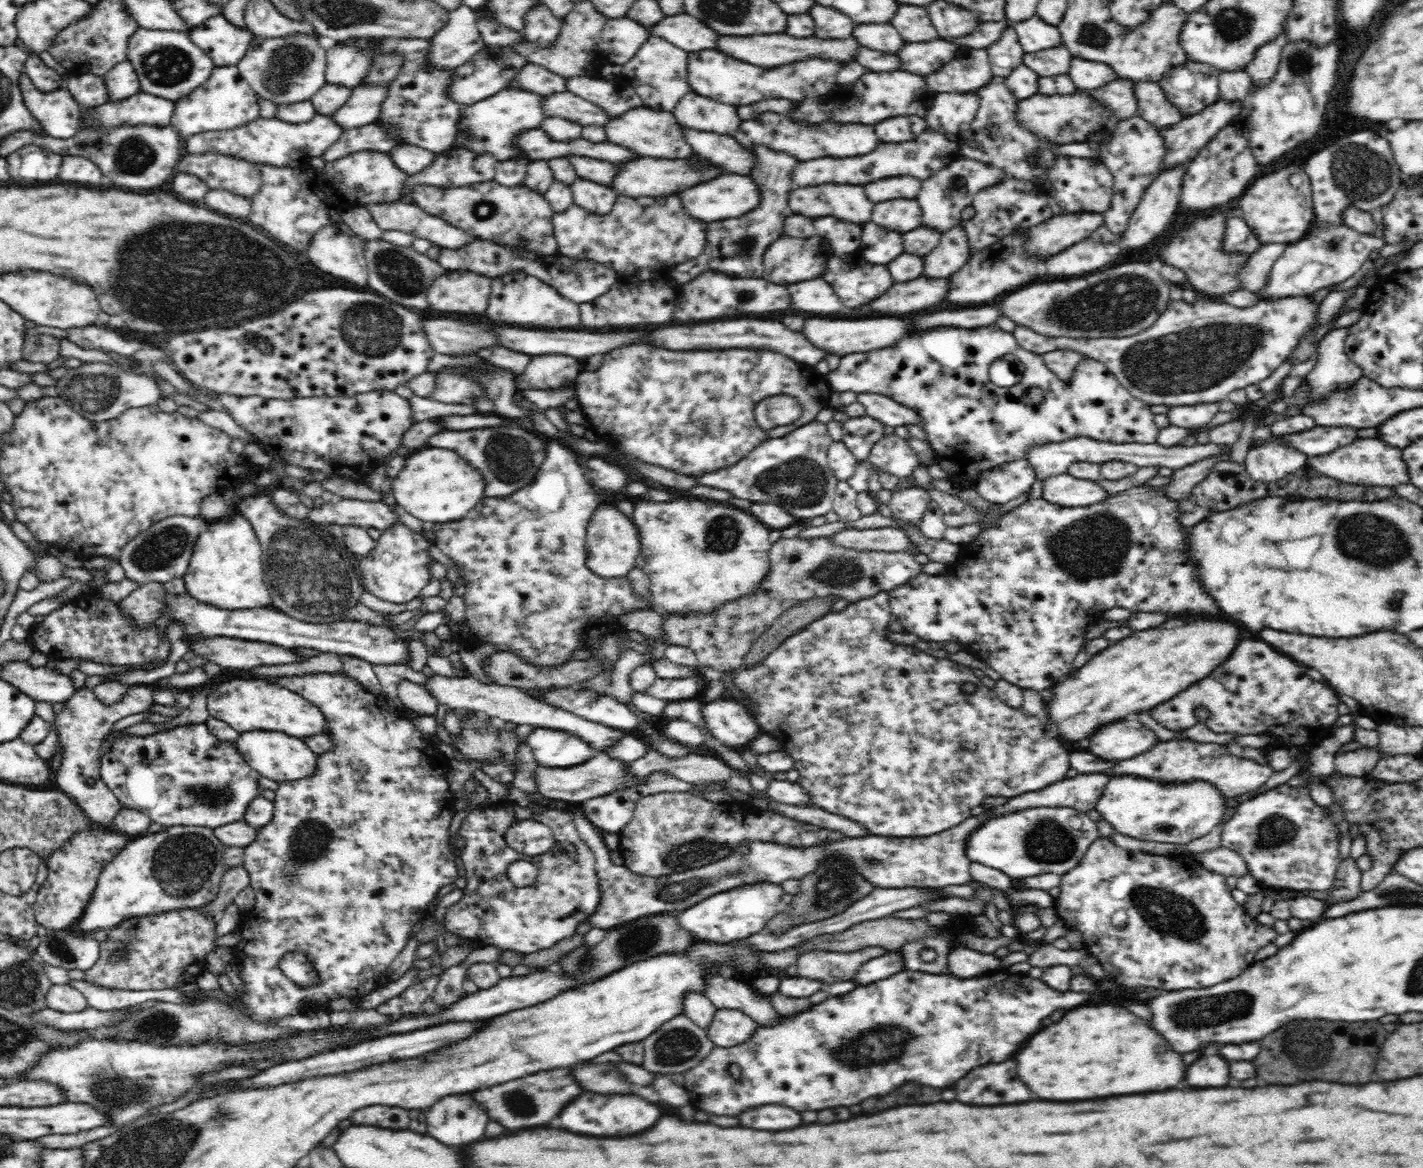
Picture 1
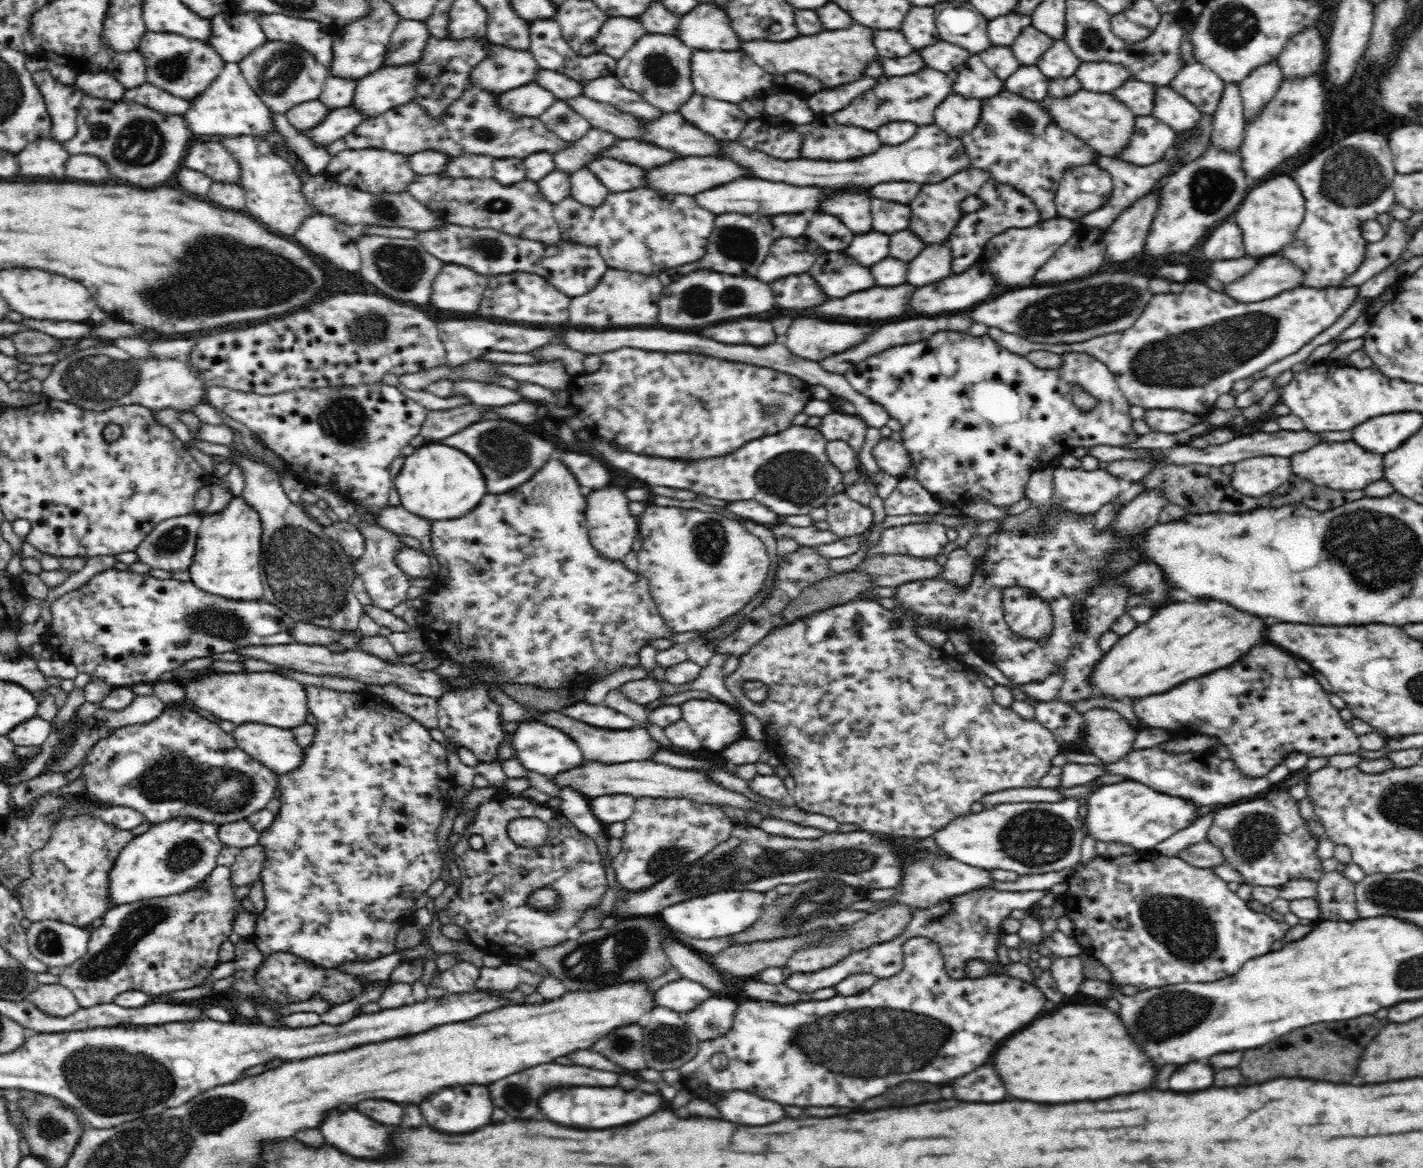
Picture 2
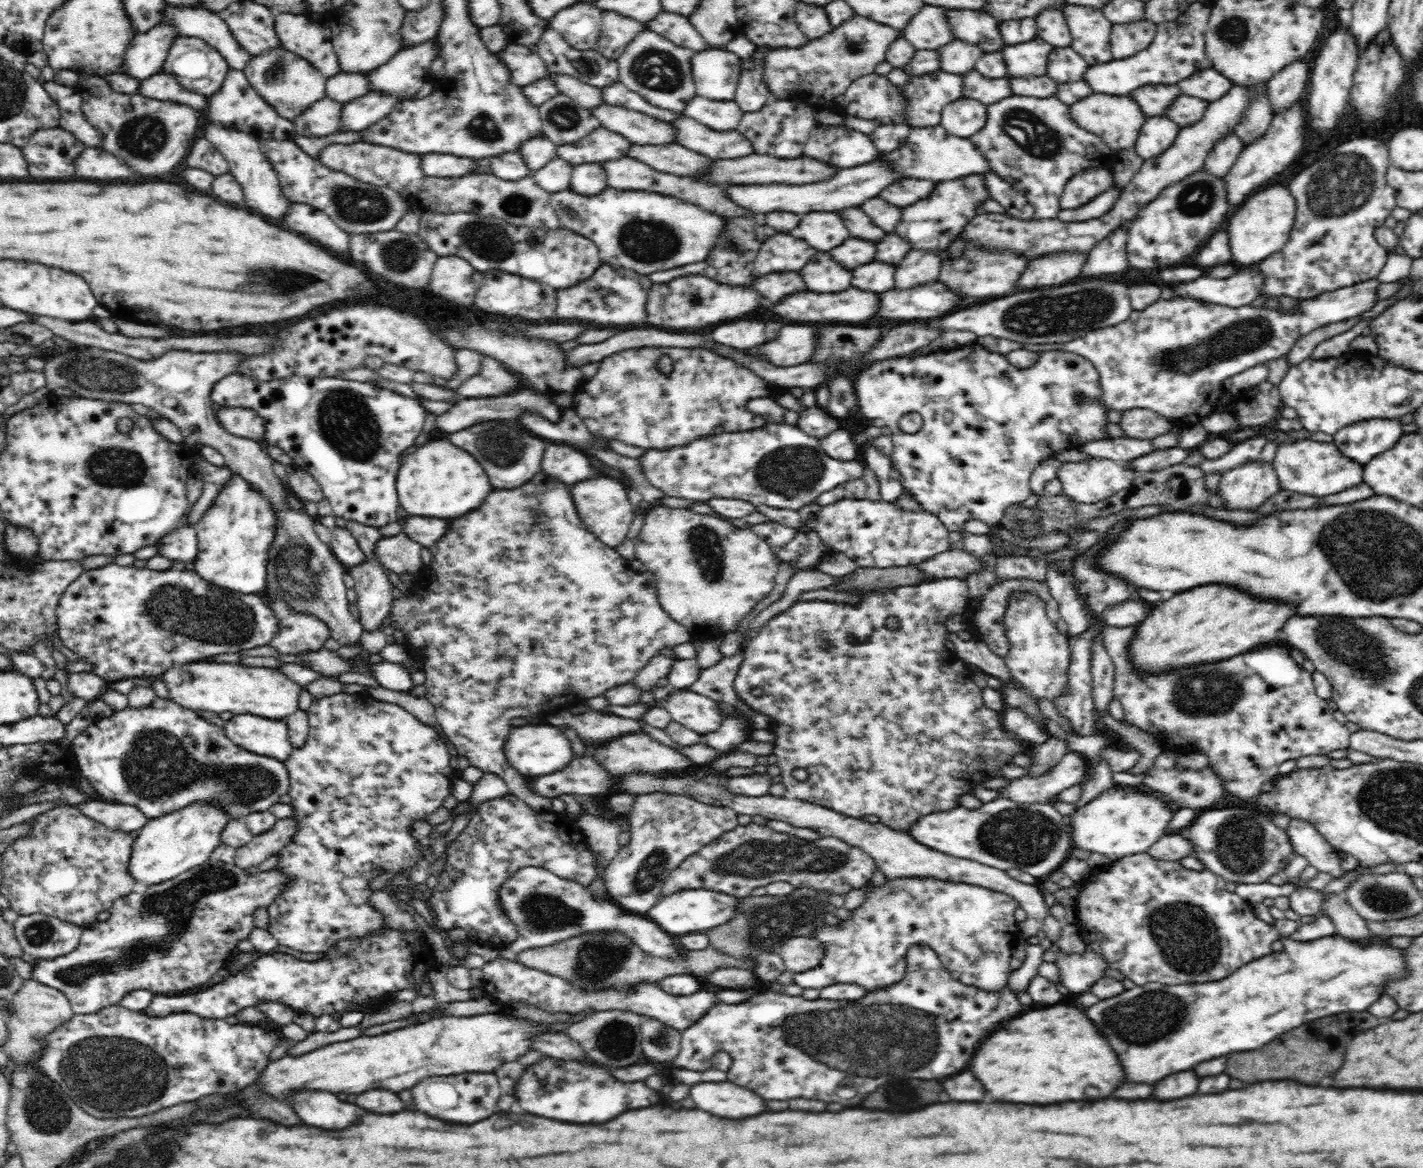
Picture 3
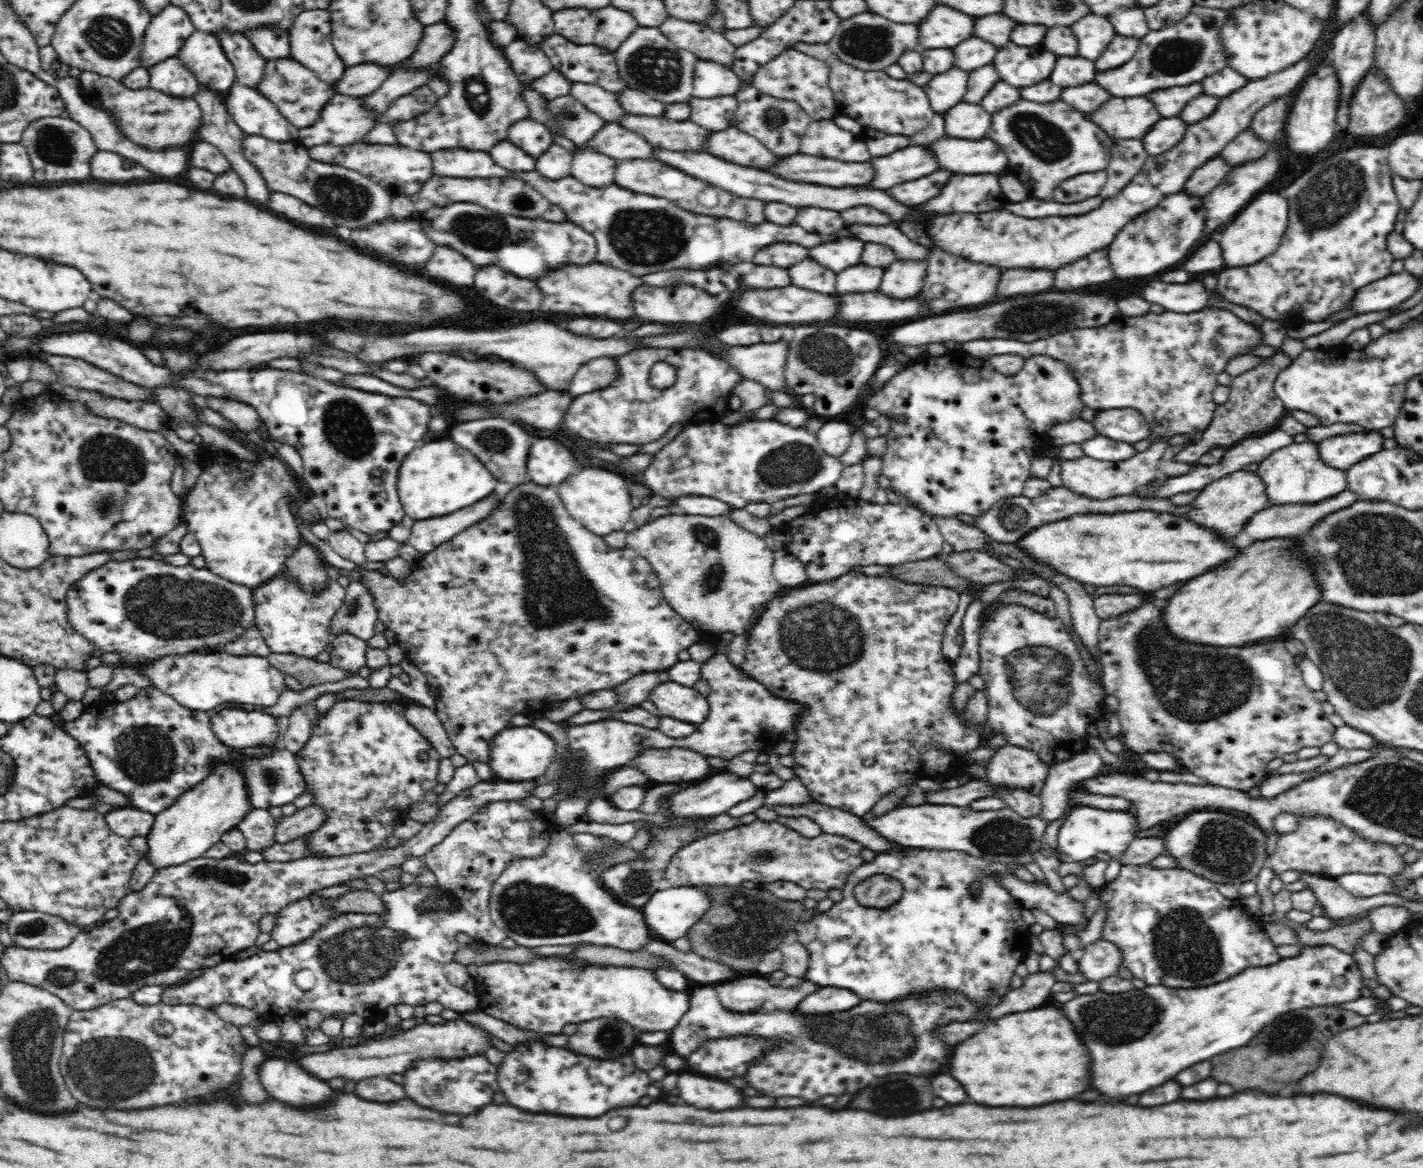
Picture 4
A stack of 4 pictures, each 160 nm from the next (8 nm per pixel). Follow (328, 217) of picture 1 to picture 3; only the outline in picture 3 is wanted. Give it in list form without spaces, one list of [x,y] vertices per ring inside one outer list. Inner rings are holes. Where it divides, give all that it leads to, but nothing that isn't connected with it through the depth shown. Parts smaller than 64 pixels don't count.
[[[220,124],[208,125],[205,137],[225,156],[228,160],[229,170],[234,178],[240,182],[244,190],[244,202],[258,214],[264,214],[272,220],[282,220],[282,216],[288,212],[292,202],[282,192],[282,185],[278,173],[272,163],[260,150],[259,139],[254,135],[240,132],[238,129],[230,129]]]

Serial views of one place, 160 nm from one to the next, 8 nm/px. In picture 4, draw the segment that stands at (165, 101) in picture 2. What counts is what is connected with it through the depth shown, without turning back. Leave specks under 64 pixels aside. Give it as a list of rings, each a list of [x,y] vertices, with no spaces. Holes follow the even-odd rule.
[[[170,57],[149,69],[149,87],[167,95],[195,98],[199,83],[178,57]]]

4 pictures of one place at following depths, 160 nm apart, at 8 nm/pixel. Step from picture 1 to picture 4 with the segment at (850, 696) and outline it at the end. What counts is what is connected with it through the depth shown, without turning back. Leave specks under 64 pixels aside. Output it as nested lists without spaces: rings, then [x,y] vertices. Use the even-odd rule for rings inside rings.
[[[852,571],[831,581],[807,583],[785,590],[787,593],[782,598],[769,601],[767,609],[759,618],[756,626],[750,631],[746,656],[740,669],[748,677],[756,679],[756,681],[764,685],[772,696],[803,706],[802,712],[796,714],[796,722],[794,722],[794,728],[792,728],[795,739],[792,741],[790,755],[794,759],[794,764],[790,768],[794,776],[800,778],[802,784],[808,789],[808,795],[813,800],[860,817],[872,810],[872,807],[881,798],[900,788],[900,786],[910,786],[911,795],[902,797],[896,803],[894,809],[931,803],[927,802],[929,792],[917,785],[918,780],[932,778],[937,782],[942,782],[943,780],[948,780],[948,778],[959,778],[960,771],[956,771],[957,766],[959,766],[960,770],[968,766],[968,762],[972,762],[972,759],[970,758],[968,761],[965,756],[969,752],[980,748],[980,746],[986,746],[987,738],[991,734],[991,731],[987,730],[986,722],[984,724],[969,722],[965,718],[965,709],[956,710],[951,707],[954,688],[960,682],[955,679],[952,661],[948,660],[942,653],[942,638],[944,638],[944,630],[948,626],[950,618],[954,616],[954,612],[958,608],[960,592],[947,586],[907,583],[892,577],[871,577]]]

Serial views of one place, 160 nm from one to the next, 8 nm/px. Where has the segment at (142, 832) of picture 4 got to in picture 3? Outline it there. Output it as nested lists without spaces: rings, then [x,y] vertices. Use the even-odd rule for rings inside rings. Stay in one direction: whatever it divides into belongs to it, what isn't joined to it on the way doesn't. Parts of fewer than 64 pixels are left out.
[[[86,800],[70,805],[78,807],[78,810],[82,811],[84,815],[108,828],[118,828],[120,831],[128,833],[132,830],[140,830],[147,823],[147,816],[138,808],[128,804],[108,803],[104,800]]]

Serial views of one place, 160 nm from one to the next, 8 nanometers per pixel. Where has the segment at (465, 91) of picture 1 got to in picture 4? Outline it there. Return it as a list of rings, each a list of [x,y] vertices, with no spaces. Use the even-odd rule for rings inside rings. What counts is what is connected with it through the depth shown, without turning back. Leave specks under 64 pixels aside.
[[[518,38],[502,48],[502,52],[522,85],[531,84],[553,69],[550,59],[542,49],[530,46]]]

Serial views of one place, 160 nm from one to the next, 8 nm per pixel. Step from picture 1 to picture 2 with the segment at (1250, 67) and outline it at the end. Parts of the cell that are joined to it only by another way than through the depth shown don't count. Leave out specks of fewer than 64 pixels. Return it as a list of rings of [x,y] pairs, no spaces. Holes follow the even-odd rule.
[[[1272,58],[1268,64],[1260,64],[1250,73],[1240,82],[1245,120],[1250,120],[1256,112],[1262,110],[1264,104],[1274,98],[1278,86],[1284,80],[1277,58]]]

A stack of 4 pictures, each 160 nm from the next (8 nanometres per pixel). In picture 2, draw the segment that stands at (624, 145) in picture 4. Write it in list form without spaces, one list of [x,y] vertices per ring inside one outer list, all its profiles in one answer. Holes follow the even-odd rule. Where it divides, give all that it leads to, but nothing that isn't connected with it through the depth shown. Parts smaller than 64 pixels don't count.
[[[591,126],[590,130],[579,138],[565,155],[562,152],[553,154],[555,170],[571,175],[584,167],[588,160],[596,159],[596,154],[614,146],[616,140],[615,134],[606,132],[606,130],[596,130]]]

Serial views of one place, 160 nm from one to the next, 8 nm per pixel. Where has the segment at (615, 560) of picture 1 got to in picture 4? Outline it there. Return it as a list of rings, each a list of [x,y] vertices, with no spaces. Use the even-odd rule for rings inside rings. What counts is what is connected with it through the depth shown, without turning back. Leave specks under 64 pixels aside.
[[[584,468],[578,474],[568,477],[560,486],[556,486],[565,509],[581,522],[590,532],[604,538],[607,534],[623,530],[630,513],[635,509],[631,504],[631,492],[628,482],[622,474],[614,474],[600,468]]]

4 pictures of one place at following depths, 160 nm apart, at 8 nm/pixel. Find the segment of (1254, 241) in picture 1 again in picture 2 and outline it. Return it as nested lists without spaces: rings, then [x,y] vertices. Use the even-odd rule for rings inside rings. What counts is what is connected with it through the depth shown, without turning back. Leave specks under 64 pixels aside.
[[[1235,222],[1220,224],[1204,244],[1206,258],[1212,260],[1232,260],[1246,256],[1242,229]]]

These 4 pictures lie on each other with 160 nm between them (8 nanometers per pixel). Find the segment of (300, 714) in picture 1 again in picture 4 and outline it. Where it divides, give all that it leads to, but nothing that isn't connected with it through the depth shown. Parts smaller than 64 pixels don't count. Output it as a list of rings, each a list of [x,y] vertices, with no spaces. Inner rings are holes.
[[[223,650],[217,651],[192,651],[185,655],[168,655],[158,659],[153,663],[141,666],[139,672],[146,674],[153,682],[153,686],[161,690],[164,694],[171,696],[181,706],[191,710],[202,710],[211,712],[217,706],[222,704],[249,704],[255,707],[274,707],[278,704],[278,698],[286,690],[284,684],[285,674],[274,668],[266,657],[257,657],[248,655],[239,657],[227,655]]]

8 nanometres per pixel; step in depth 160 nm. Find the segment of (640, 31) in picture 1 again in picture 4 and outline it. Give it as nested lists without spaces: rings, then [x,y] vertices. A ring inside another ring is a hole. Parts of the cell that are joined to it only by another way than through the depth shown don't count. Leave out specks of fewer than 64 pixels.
[[[606,6],[596,10],[596,16],[600,20],[598,30],[596,30],[596,46],[606,50],[616,50],[629,36],[638,28],[636,20],[618,8]]]

